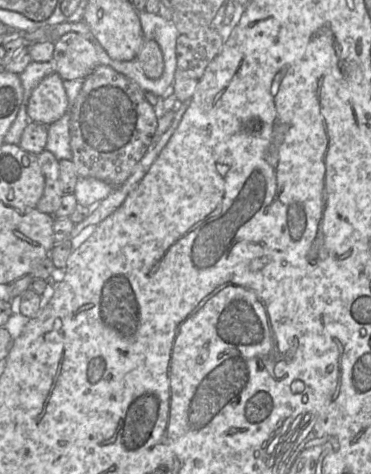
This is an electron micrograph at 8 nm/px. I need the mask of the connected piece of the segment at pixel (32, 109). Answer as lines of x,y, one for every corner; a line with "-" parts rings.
56,73
44,77
33,89
27,104
31,122
49,126
58,121
67,111
68,97
63,79

